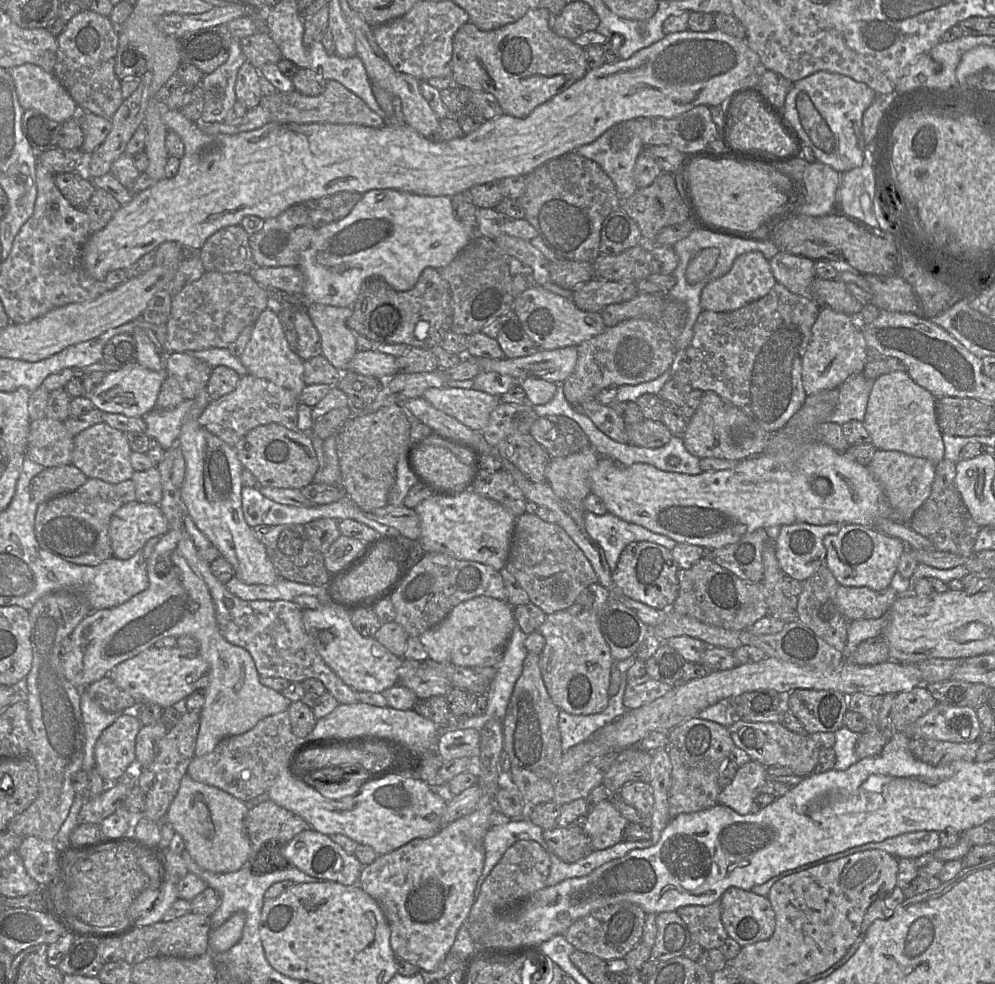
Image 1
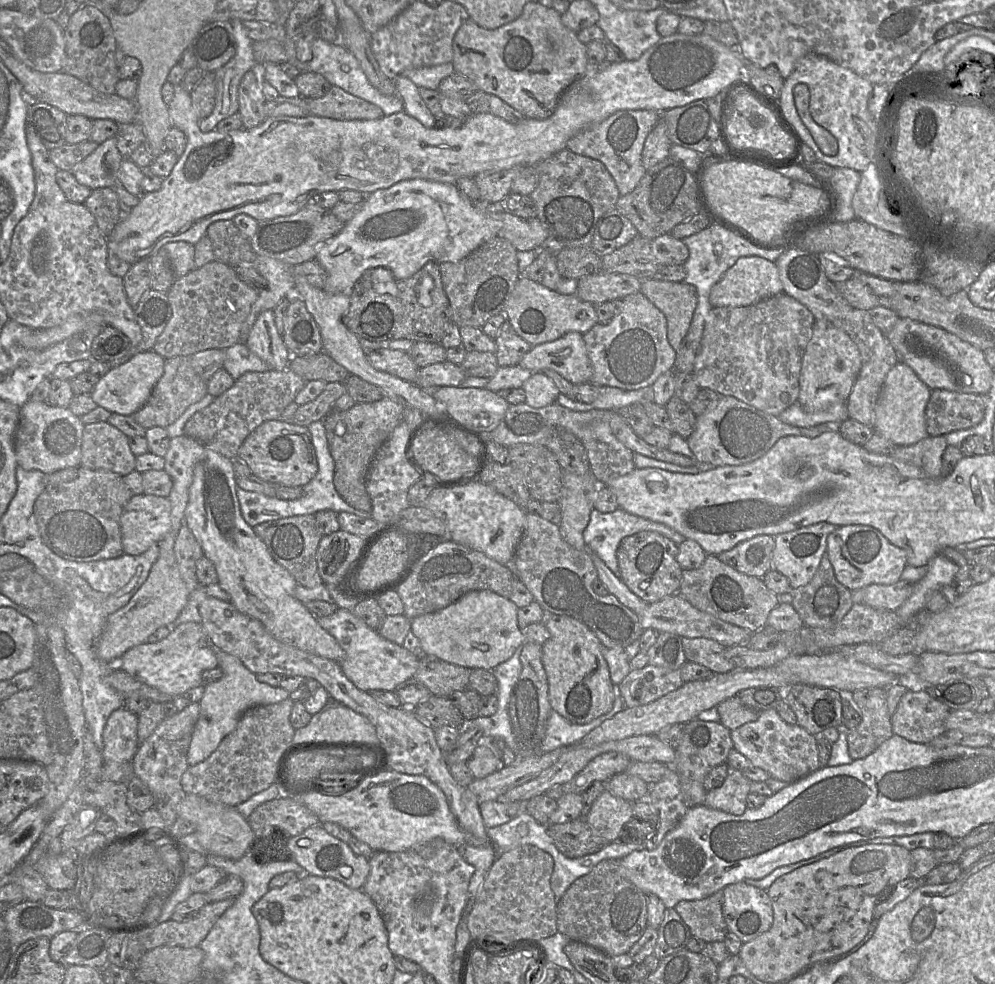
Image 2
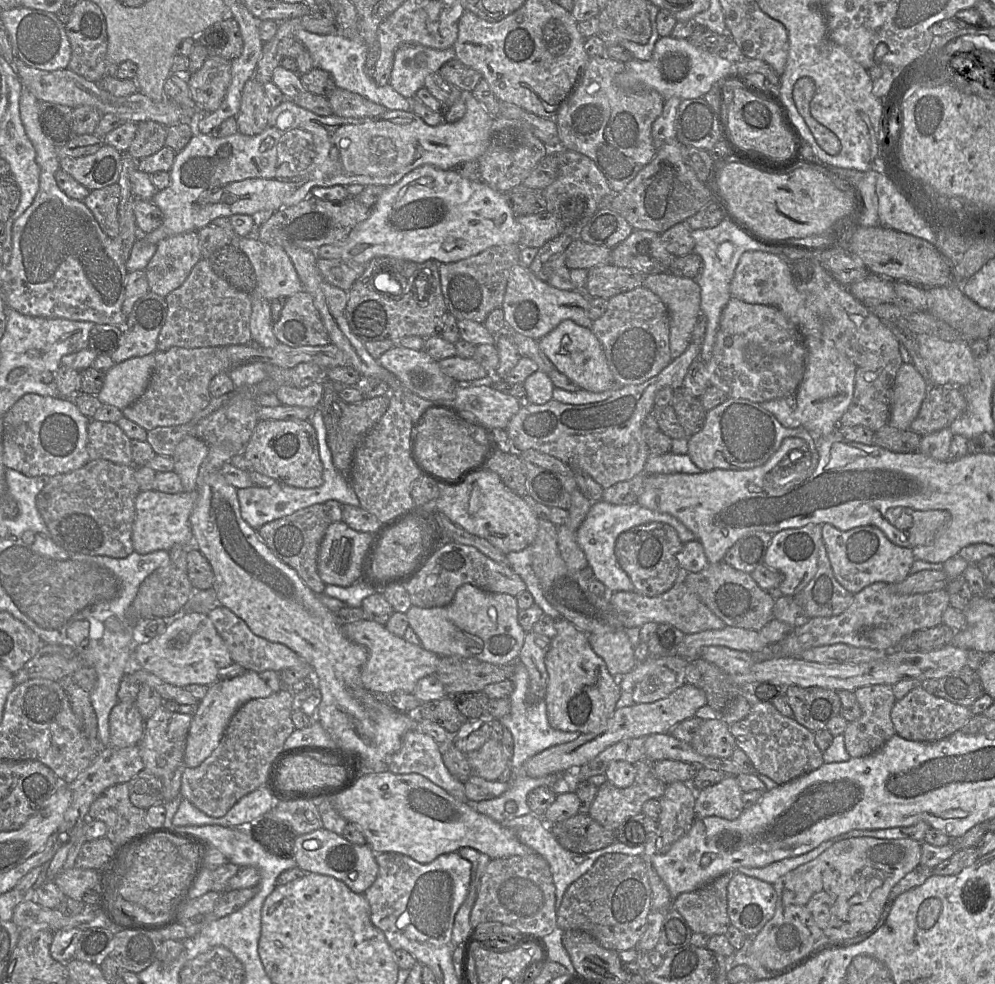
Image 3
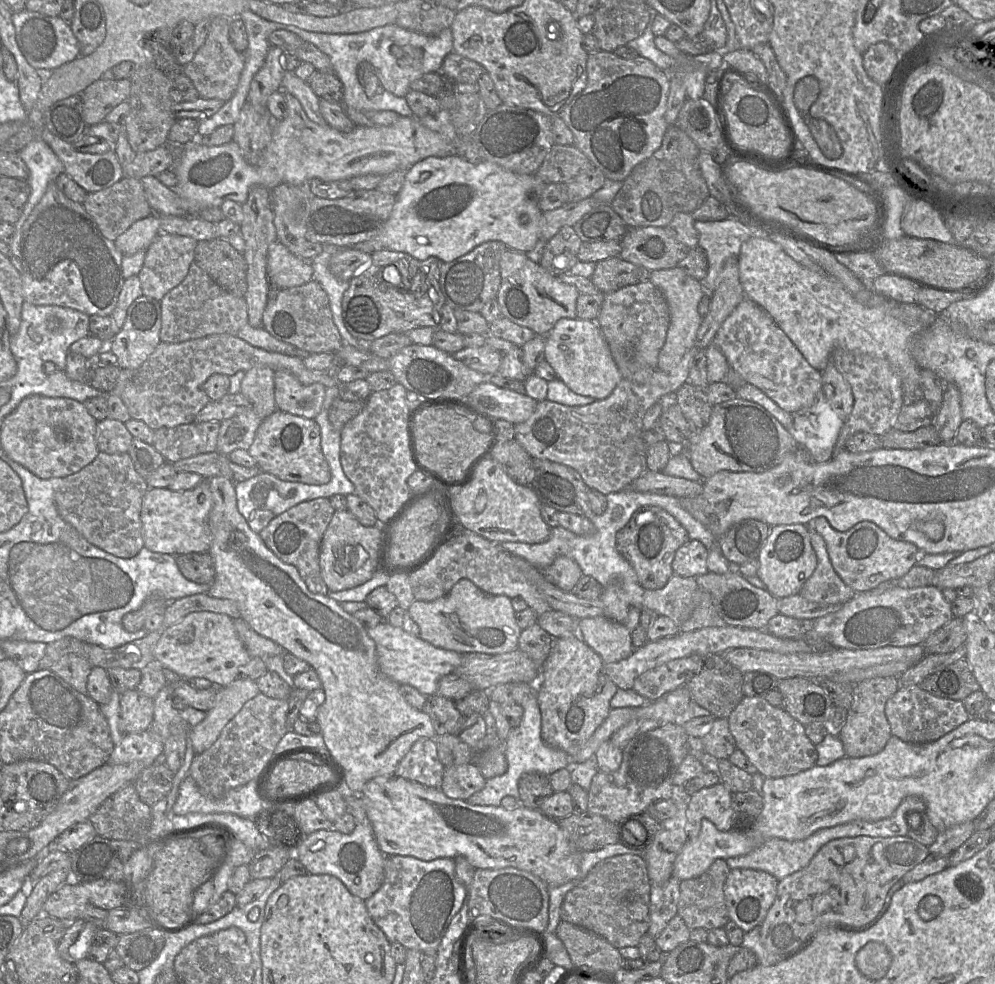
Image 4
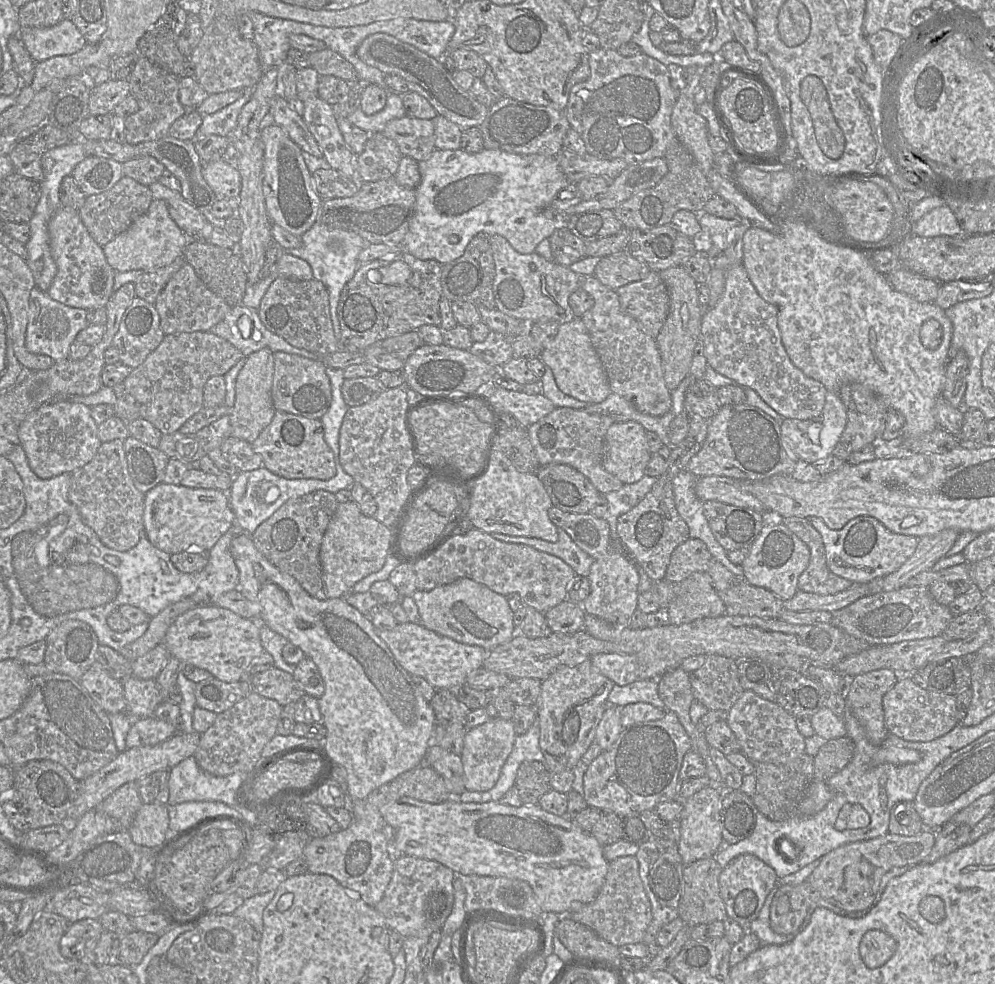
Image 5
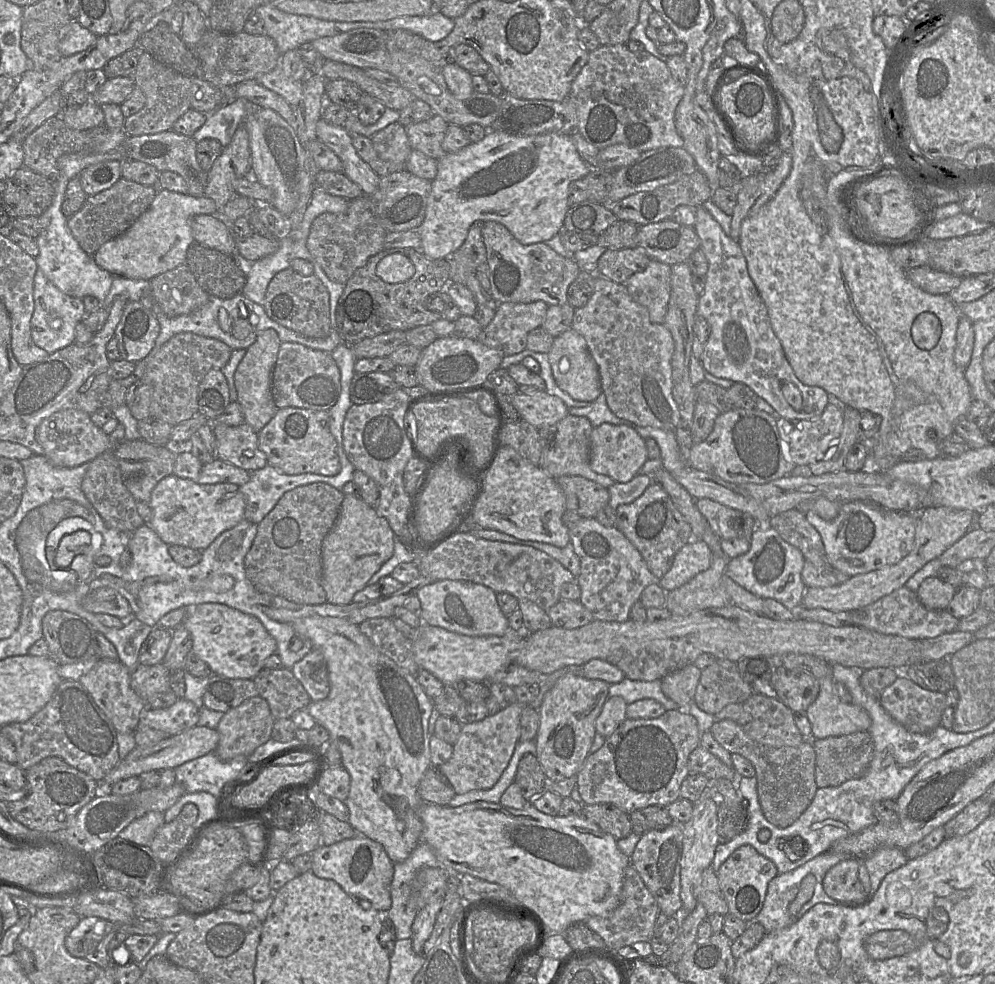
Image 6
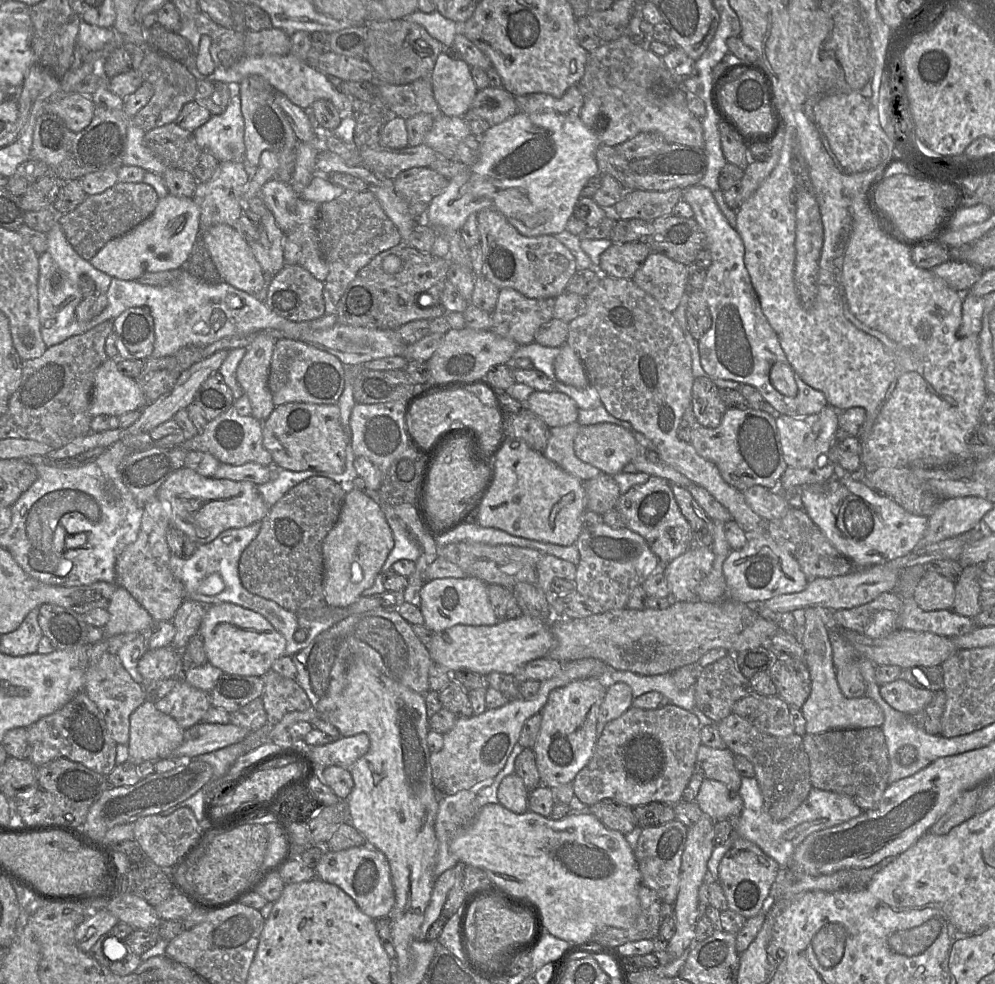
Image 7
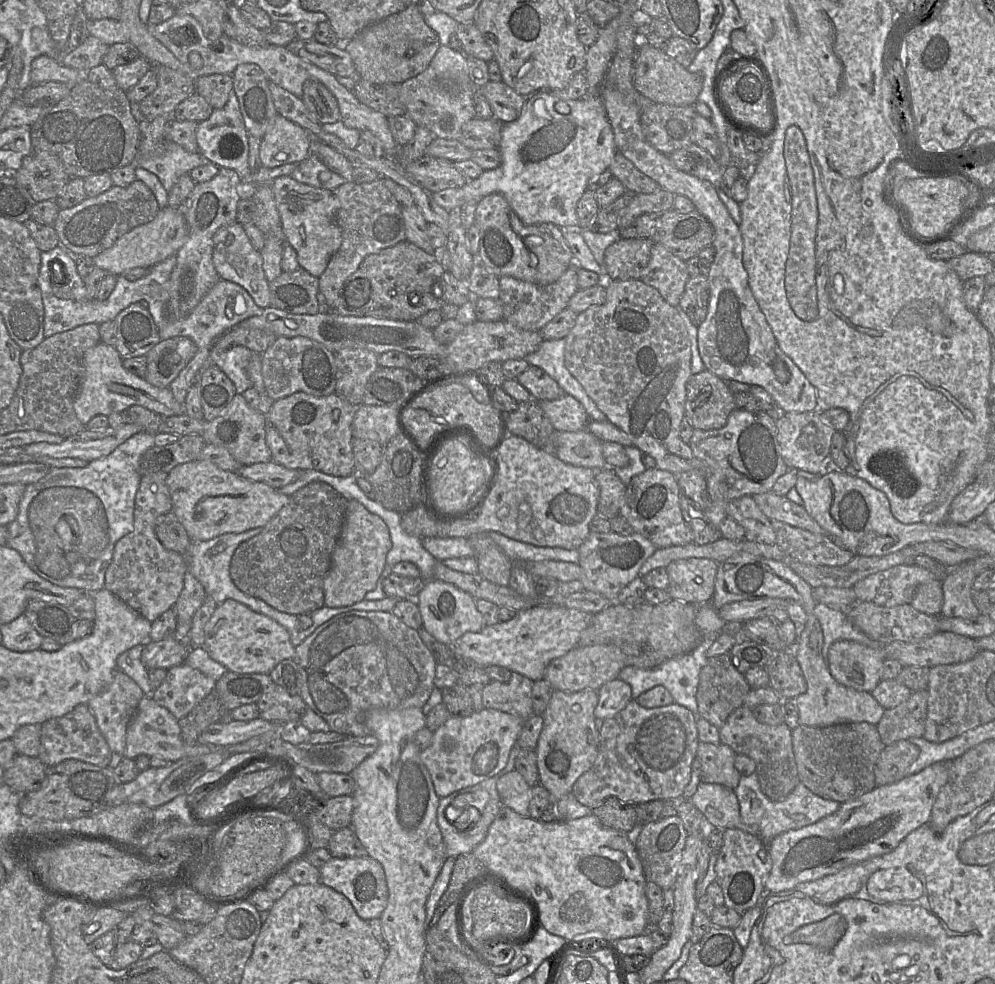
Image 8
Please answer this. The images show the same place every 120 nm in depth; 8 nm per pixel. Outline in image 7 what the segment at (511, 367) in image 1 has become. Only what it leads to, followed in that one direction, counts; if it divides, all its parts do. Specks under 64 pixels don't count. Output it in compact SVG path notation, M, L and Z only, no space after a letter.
M568 344L561 346L561 351L554 361L556 378L570 386L583 389L589 385L585 367L575 350Z

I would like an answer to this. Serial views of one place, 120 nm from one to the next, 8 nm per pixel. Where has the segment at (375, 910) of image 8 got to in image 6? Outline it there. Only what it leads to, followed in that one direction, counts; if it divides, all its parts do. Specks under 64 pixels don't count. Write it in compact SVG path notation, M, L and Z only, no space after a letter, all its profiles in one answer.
M357 834L330 846L320 844L312 852L312 870L318 878L335 881L348 895L367 900L379 913L387 913L392 900L390 885L394 875L394 863L378 842Z

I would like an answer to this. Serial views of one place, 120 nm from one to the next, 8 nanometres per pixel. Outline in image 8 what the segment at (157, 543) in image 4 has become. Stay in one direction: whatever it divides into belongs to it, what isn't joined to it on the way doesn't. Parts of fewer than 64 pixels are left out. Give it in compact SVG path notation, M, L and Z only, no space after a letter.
M205 460L174 467L167 476L172 510L192 542L213 539L225 533L241 533L264 527L285 505L289 496L263 482L246 479Z

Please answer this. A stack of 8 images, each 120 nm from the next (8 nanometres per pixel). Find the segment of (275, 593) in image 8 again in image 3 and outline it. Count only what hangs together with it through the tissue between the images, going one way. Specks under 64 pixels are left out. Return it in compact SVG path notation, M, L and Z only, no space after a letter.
M315 504L264 524L257 530L257 534L278 559L293 568L302 581L319 595L324 594L326 585L317 570L318 552L329 525L323 504Z

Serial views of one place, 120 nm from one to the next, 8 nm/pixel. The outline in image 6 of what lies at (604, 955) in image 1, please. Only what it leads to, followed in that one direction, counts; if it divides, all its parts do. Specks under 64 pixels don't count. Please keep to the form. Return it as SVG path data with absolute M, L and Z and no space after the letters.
M630 864L624 872L617 907L607 915L588 918L585 924L604 940L607 948L618 951L637 942L650 942L654 937L654 924L659 912L660 908L655 898L645 886L635 867Z

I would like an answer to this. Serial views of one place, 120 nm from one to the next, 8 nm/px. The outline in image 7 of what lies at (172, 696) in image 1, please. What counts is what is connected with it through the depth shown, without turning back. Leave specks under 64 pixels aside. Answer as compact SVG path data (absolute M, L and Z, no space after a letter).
M220 603L207 607L199 626L207 660L225 674L262 677L273 662L285 655L286 640L262 615L233 603Z

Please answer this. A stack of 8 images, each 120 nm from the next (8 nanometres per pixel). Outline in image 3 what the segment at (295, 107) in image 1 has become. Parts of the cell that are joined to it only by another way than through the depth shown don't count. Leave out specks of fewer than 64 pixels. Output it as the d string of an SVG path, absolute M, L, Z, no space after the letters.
M340 88L333 90L327 99L332 107L333 115L342 118L377 118L388 111L382 105Z

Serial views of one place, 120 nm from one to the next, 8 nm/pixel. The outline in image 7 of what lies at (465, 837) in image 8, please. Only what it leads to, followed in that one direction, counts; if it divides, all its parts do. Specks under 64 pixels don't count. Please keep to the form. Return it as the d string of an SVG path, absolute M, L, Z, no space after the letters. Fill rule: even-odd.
M516 743L504 768L494 778L485 779L468 790L461 790L453 795L442 796L439 799L439 808L434 825L435 835L438 841L437 859L434 868L436 878L446 870L453 868L459 862L450 852L452 839L462 828L472 822L483 806L489 803L497 804L499 802L497 797L498 787L504 777L515 773L515 760L523 750L524 748ZM482 788L483 791L479 792Z

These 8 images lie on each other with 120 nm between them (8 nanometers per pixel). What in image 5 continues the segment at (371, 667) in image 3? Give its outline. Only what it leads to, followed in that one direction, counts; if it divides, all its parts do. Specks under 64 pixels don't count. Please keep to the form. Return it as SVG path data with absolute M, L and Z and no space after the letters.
M398 624L392 630L376 630L400 665L412 676L420 676L436 690L456 691L465 685L468 676L483 666L488 650L441 636L420 624Z

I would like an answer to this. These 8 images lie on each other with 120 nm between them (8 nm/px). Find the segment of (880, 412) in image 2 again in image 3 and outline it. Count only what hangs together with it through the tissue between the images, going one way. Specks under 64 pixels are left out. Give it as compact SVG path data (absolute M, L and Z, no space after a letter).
M912 363L900 366L892 391L891 414L888 425L909 430L928 392L928 384Z

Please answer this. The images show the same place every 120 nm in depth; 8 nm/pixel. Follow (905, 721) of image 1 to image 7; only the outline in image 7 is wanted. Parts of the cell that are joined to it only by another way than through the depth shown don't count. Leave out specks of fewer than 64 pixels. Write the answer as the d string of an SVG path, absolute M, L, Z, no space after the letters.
M901 677L881 685L880 694L893 709L906 715L920 712L934 697L933 691L916 688Z

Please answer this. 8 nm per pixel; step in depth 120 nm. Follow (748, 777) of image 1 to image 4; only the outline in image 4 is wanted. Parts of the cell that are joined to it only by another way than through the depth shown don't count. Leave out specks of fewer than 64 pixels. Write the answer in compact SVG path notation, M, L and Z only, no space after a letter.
M721 782L710 787L702 788L698 792L694 793L692 796L687 797L686 833L688 839L696 838L699 835L699 832L701 830L701 821L704 818L710 820L719 831L723 831L723 832L730 831L732 828L732 816L733 816L733 809L731 807L731 798L732 798L732 793Z

